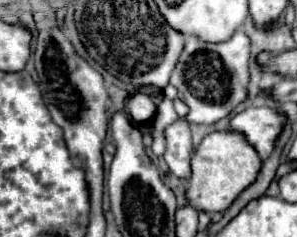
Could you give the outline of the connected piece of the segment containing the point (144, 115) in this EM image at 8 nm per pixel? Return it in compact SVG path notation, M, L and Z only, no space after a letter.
M135 93L127 99L125 103L125 109L131 117L133 123L151 123L155 119L155 113L157 113L157 107L155 103L149 99L149 95L145 93Z

